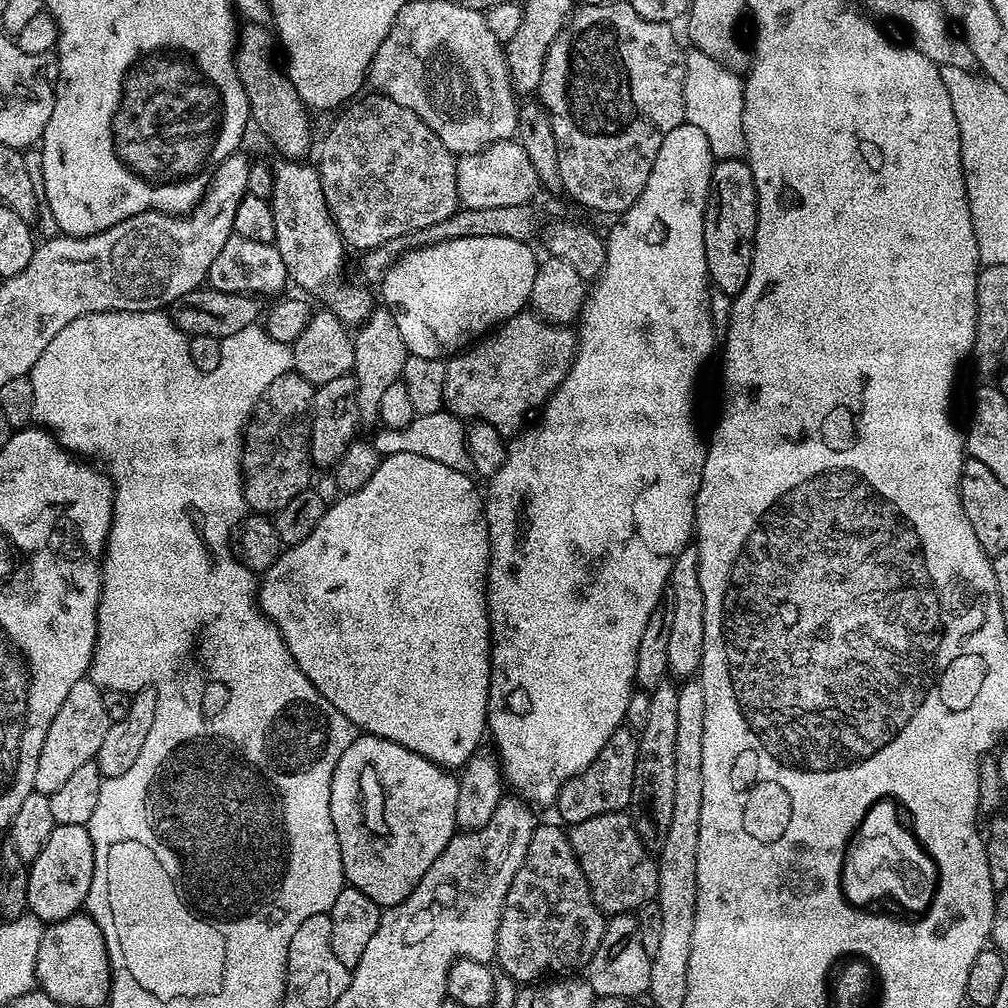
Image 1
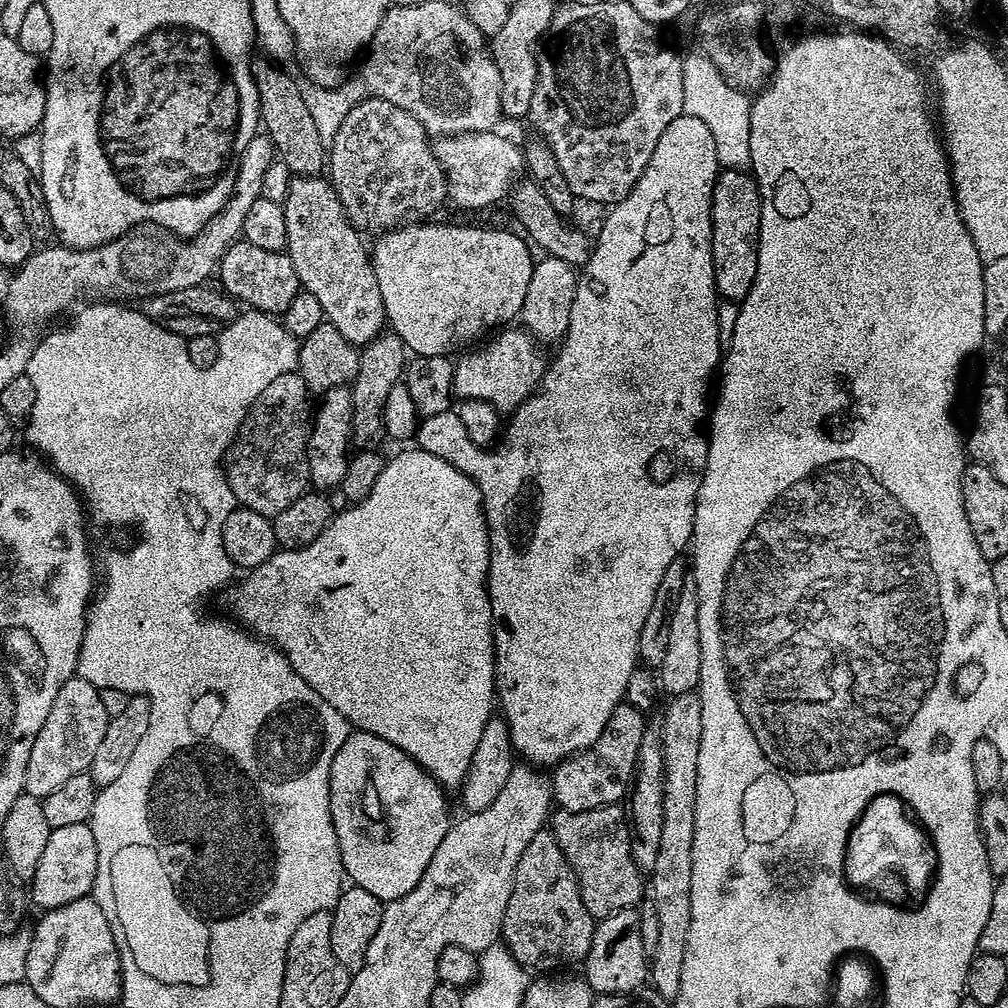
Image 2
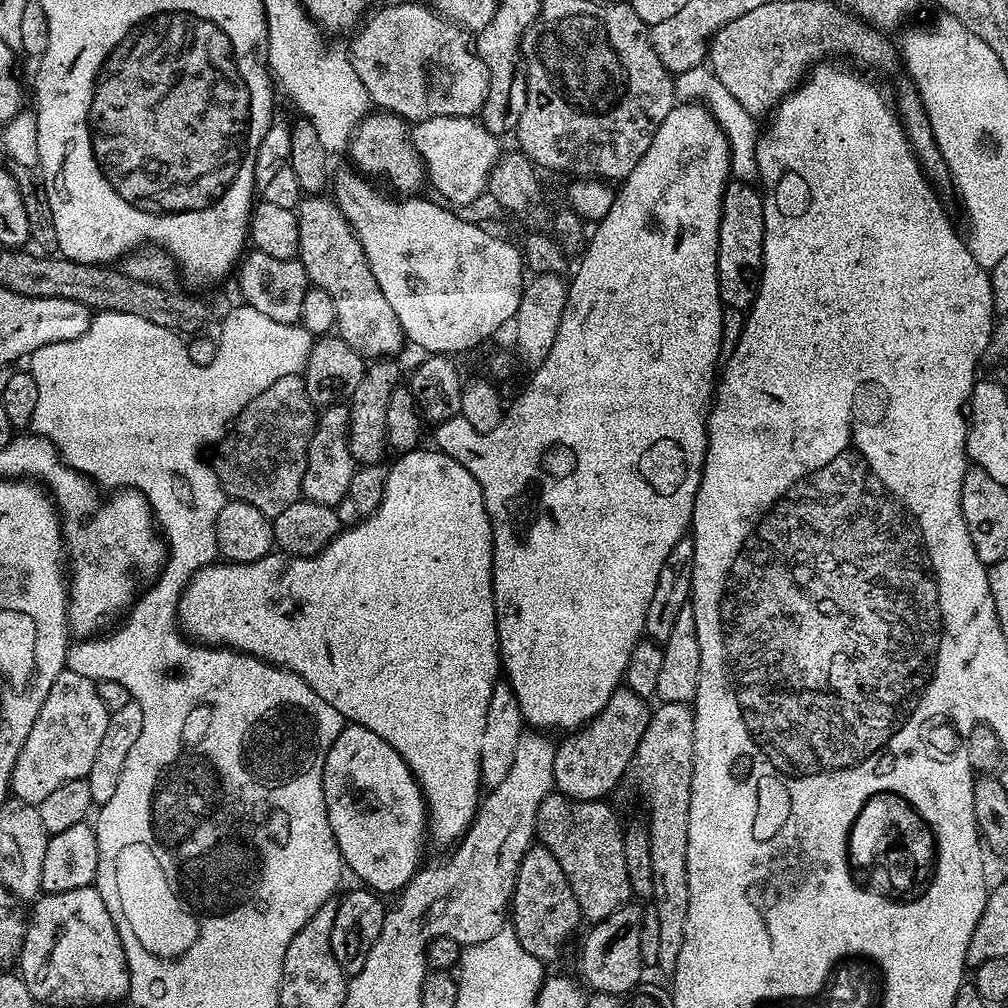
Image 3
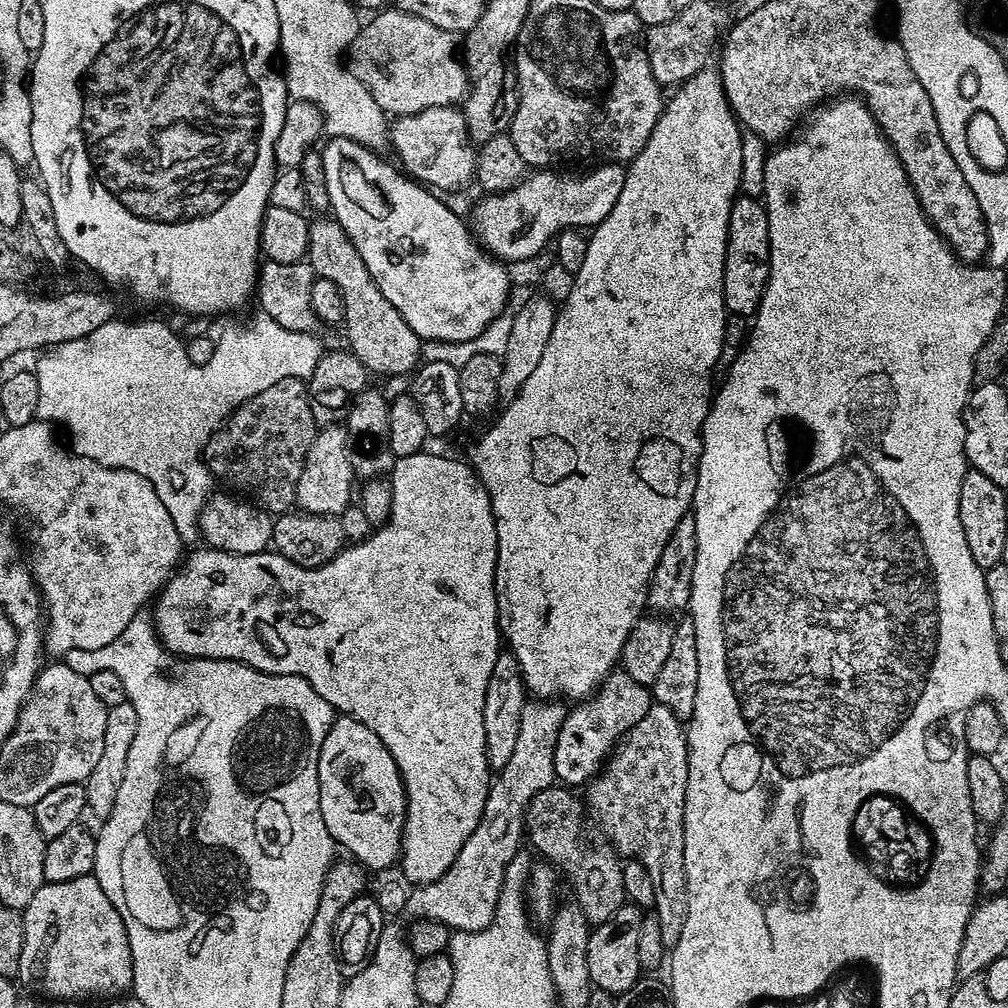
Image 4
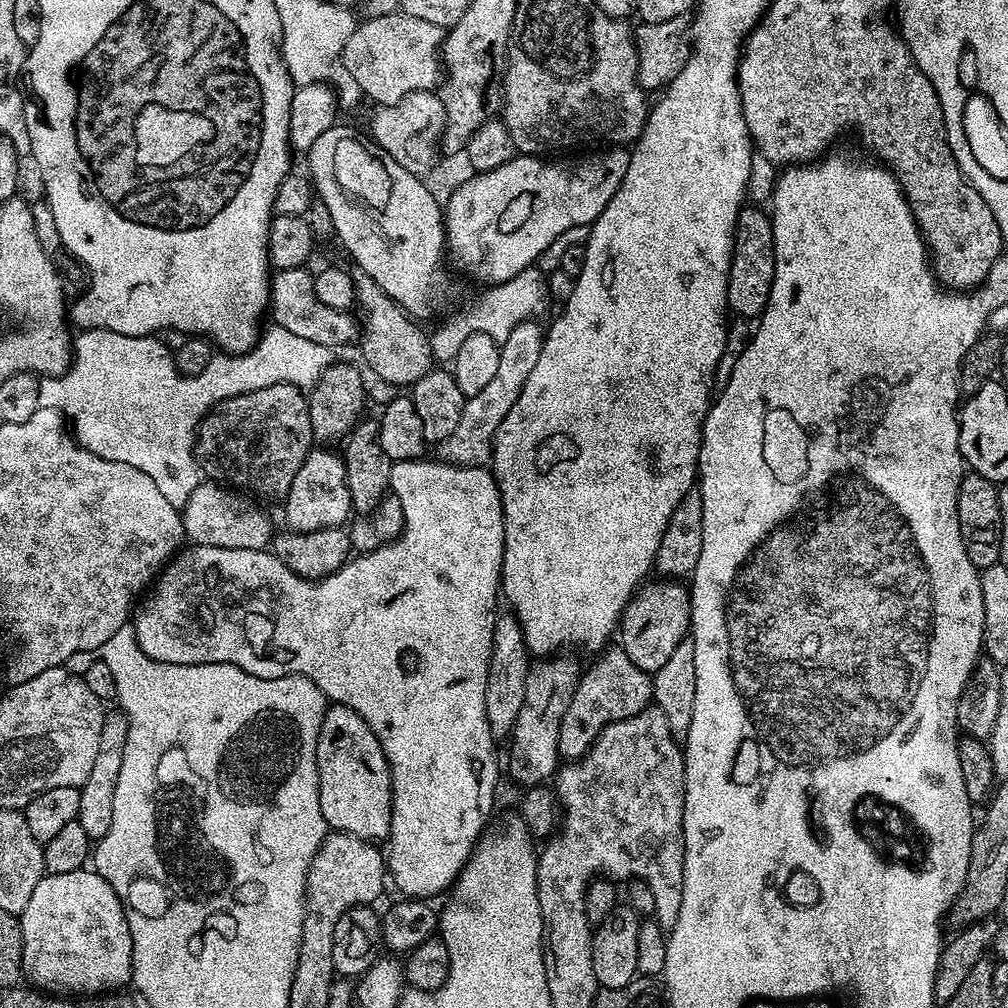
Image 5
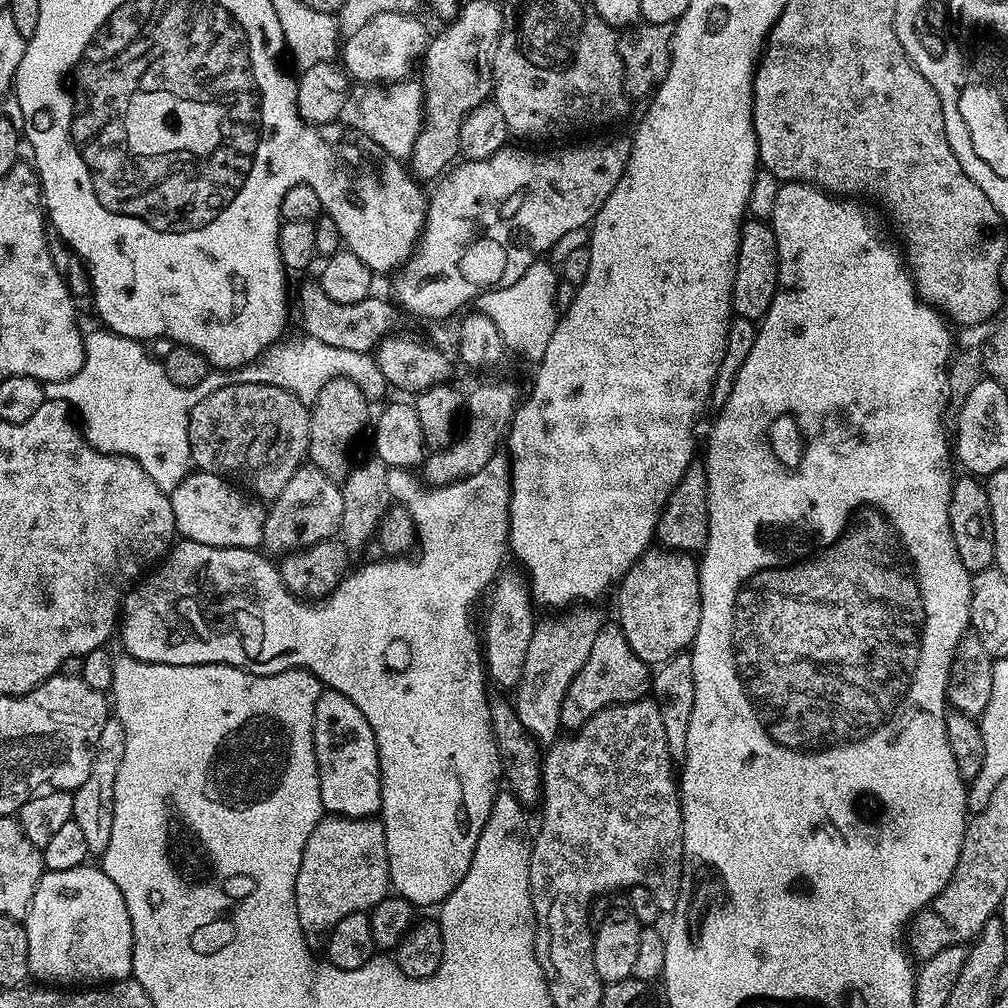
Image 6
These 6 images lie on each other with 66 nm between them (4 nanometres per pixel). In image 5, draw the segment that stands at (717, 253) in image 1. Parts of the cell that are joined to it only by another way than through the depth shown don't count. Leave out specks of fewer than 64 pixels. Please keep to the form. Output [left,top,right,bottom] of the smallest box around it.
[728,206,775,318]

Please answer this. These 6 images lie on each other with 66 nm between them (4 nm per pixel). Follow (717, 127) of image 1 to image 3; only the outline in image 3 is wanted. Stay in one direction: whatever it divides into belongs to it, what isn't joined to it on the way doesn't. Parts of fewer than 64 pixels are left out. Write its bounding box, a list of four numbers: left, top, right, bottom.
[675,66,761,185]

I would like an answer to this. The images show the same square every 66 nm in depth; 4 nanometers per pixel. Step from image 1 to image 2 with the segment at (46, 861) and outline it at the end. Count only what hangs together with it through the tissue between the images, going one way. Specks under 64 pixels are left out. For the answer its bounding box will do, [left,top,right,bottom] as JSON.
[30,823,98,910]

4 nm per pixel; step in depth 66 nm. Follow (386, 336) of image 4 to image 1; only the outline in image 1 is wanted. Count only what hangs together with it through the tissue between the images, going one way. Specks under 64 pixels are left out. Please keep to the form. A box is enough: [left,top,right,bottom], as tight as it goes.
[270,159,374,326]

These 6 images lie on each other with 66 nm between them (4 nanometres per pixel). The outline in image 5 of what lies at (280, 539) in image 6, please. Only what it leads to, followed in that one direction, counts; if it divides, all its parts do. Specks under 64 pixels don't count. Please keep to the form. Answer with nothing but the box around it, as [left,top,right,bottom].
[282,446,353,532]

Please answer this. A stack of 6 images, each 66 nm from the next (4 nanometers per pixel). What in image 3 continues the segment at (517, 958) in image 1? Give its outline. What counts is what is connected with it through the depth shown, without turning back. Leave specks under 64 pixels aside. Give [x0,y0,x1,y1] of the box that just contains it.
[510,843,582,962]

